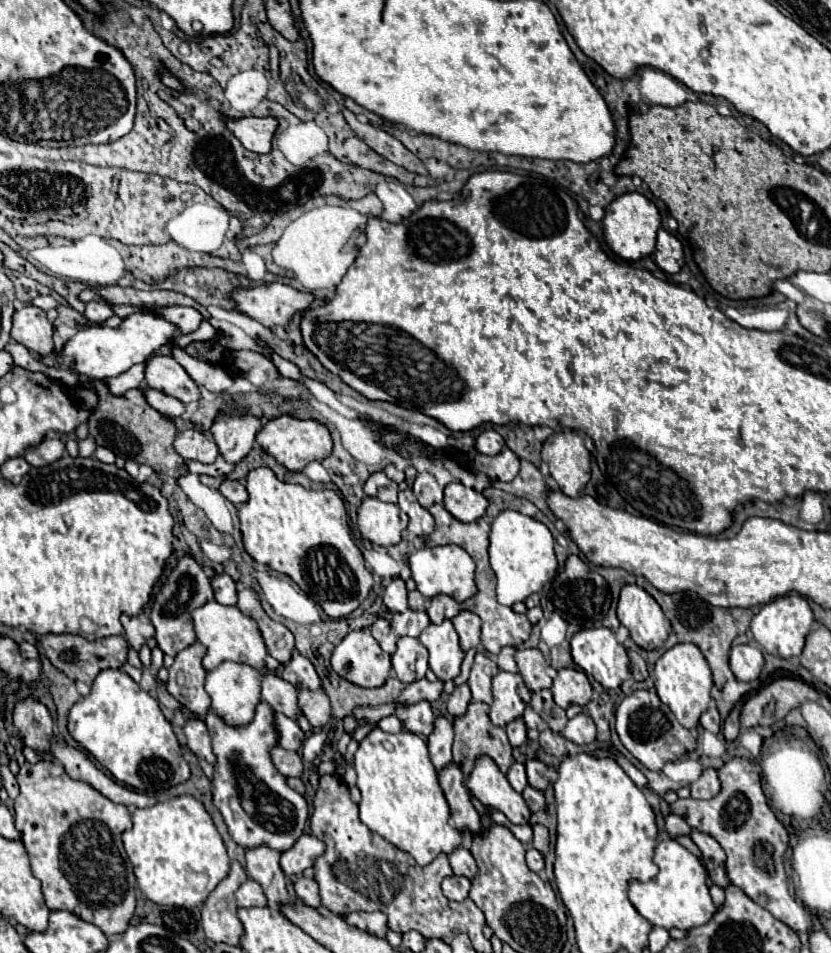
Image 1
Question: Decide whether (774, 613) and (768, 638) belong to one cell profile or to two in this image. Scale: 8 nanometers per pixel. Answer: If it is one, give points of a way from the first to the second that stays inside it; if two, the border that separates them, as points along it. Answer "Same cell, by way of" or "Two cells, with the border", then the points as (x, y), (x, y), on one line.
Same cell, by way of (772, 625)

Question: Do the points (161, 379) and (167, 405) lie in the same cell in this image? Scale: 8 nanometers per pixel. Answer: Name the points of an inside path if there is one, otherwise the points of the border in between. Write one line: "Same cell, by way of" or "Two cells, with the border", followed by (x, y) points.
Two cells, with the border (144, 383), (148, 387), (156, 389), (156, 391), (162, 391), (166, 395), (179, 399), (186, 405)

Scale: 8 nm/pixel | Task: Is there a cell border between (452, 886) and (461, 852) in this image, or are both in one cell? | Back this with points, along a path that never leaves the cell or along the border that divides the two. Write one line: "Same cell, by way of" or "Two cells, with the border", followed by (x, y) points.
Two cells, with the border (453, 874), (456, 874), (457, 876), (464, 876), (466, 877), (466, 879), (469, 879), (472, 882)

